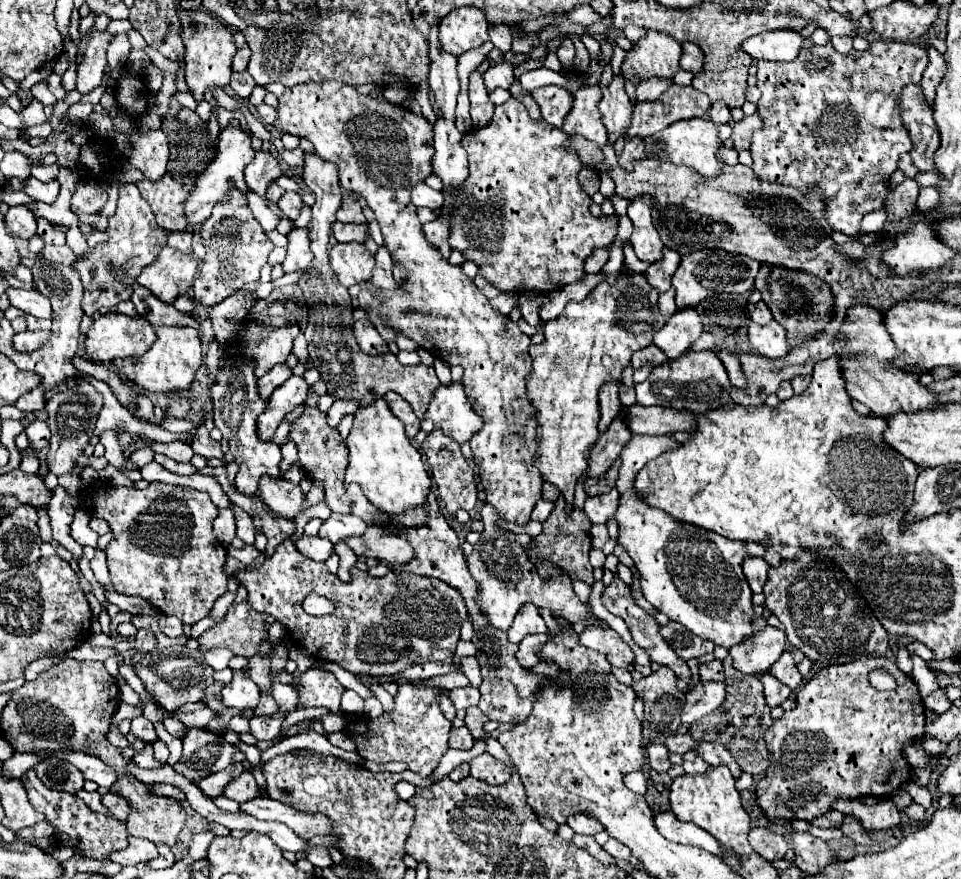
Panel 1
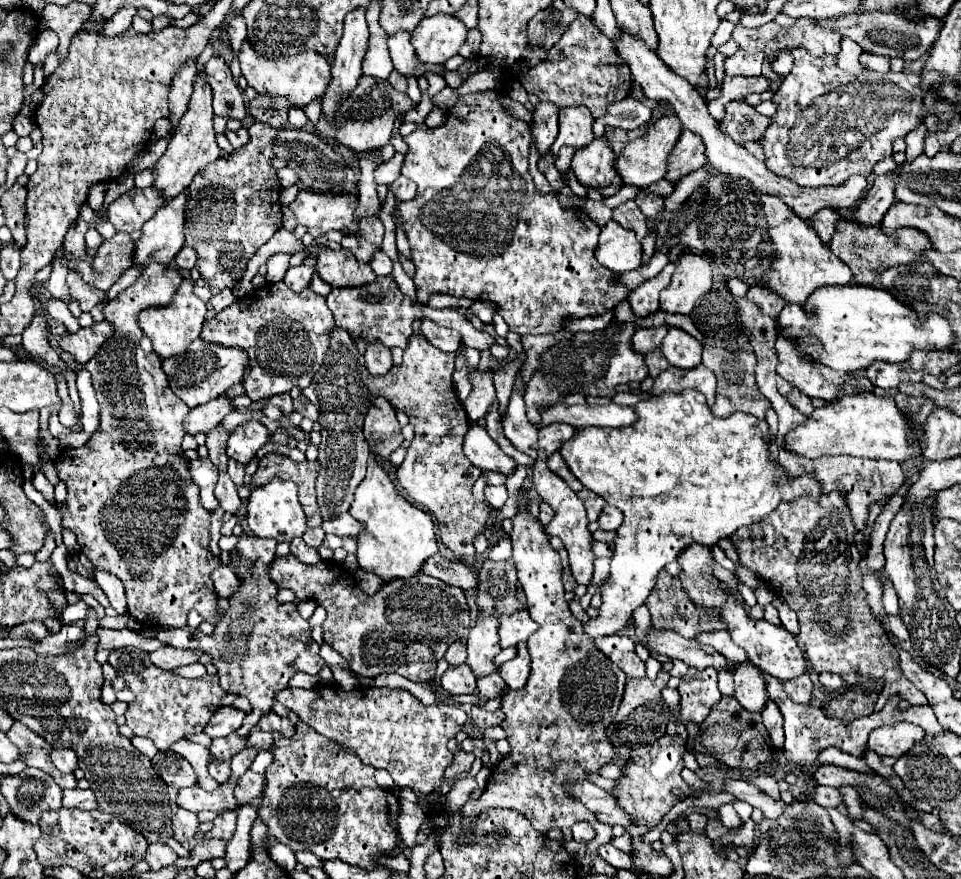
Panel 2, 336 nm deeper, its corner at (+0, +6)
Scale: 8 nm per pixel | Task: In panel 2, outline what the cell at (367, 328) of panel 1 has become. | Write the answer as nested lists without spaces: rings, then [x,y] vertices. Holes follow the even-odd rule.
[[[370,344],[366,348],[366,354],[364,354],[364,360],[366,360],[366,370],[372,374],[372,376],[384,376],[390,368],[392,368],[392,356],[390,356],[390,350],[382,344]]]

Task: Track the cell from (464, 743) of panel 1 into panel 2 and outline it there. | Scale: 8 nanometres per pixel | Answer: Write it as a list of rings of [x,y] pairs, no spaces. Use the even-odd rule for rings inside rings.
[[[458,750],[456,752],[456,758],[454,758],[454,764],[446,770],[444,778],[446,780],[462,780],[462,778],[468,778],[468,772],[472,768],[472,762],[474,762],[474,752],[464,752],[464,750]]]

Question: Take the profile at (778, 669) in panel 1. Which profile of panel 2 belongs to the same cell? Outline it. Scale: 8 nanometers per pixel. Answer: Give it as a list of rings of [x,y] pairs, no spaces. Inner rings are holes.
[[[808,674],[800,676],[800,678],[794,678],[794,680],[786,680],[782,682],[784,684],[784,692],[798,704],[810,704],[812,700],[812,680]]]

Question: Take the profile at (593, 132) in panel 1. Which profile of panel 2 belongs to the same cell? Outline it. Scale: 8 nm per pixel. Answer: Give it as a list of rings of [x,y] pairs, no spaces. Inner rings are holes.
[[[574,106],[574,108],[560,108],[560,132],[556,142],[552,144],[552,154],[556,154],[562,146],[572,148],[584,148],[594,140],[592,134],[592,114],[586,106]]]

